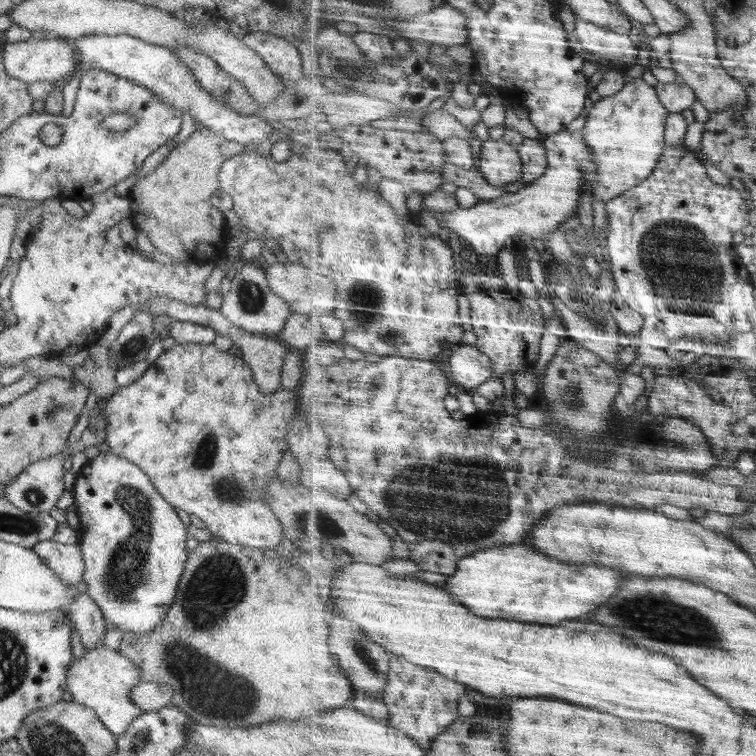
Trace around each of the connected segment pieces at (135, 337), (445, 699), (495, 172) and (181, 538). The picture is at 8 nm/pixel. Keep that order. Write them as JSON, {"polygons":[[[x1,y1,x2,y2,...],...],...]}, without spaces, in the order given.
{"polygons":[[[136,310,134,318,124,326,117,340,110,346,110,366,118,370,144,360,156,338,153,314,146,310]],[[396,654,391,660,390,678,382,698,391,712,388,722,428,750,432,750,438,736,444,735,456,719,460,718,460,699,474,692,468,690,466,684,452,680,436,669,414,664,406,657]],[[489,139,482,142,479,169,498,187,506,187,516,180,521,181,525,175,525,162,522,160,518,147,504,141]],[[101,452,94,459,90,459,76,473,74,490,71,492,74,497,73,506,79,518,79,547,84,559,85,571,83,581,88,589,85,591,90,595,90,598,98,605,103,617,108,625,119,628,124,631,132,631,134,634,143,635,145,632,150,632,156,628,163,619,165,612,170,608,174,600,174,594,177,591,178,580,184,572,186,564,187,545,187,526,180,521,180,517,176,514,176,509,156,490,156,487,150,482,150,479,144,474,144,471,132,464,129,460,116,456,110,452]]]}

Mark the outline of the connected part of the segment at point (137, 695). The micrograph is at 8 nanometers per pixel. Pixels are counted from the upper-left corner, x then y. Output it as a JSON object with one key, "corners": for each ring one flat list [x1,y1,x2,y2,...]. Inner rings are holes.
{"corners":[[139,682,131,688,130,698,145,712,160,710,171,705,174,689,167,684]]}

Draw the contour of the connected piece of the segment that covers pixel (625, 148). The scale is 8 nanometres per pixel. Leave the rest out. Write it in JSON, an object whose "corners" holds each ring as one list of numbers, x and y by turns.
{"corners":[[643,79,628,83,618,94,603,97,589,107,582,134,590,148,593,148,599,166,593,200,609,203,654,174,667,151,666,135,670,115,656,86,651,86]]}

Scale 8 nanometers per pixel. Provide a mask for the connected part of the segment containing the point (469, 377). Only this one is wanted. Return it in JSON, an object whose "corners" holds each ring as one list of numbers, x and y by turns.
{"corners":[[458,345,449,351,451,377,464,389,479,388,492,379,494,361,477,345]]}

